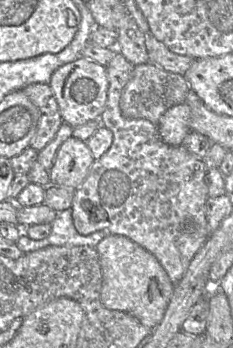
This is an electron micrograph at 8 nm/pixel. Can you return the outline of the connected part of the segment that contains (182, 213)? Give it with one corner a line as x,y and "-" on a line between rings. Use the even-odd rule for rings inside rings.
119,52
106,66
107,100
99,120
112,132
113,142
108,151
94,161
83,183
75,189
72,218
81,235
104,230
130,238
155,256
175,285
210,236
205,209
207,168
203,158
183,146
166,144
159,134
158,125
146,119
128,119
122,115
120,97
133,69
134,65
-
98,207
106,211
106,220
95,221

